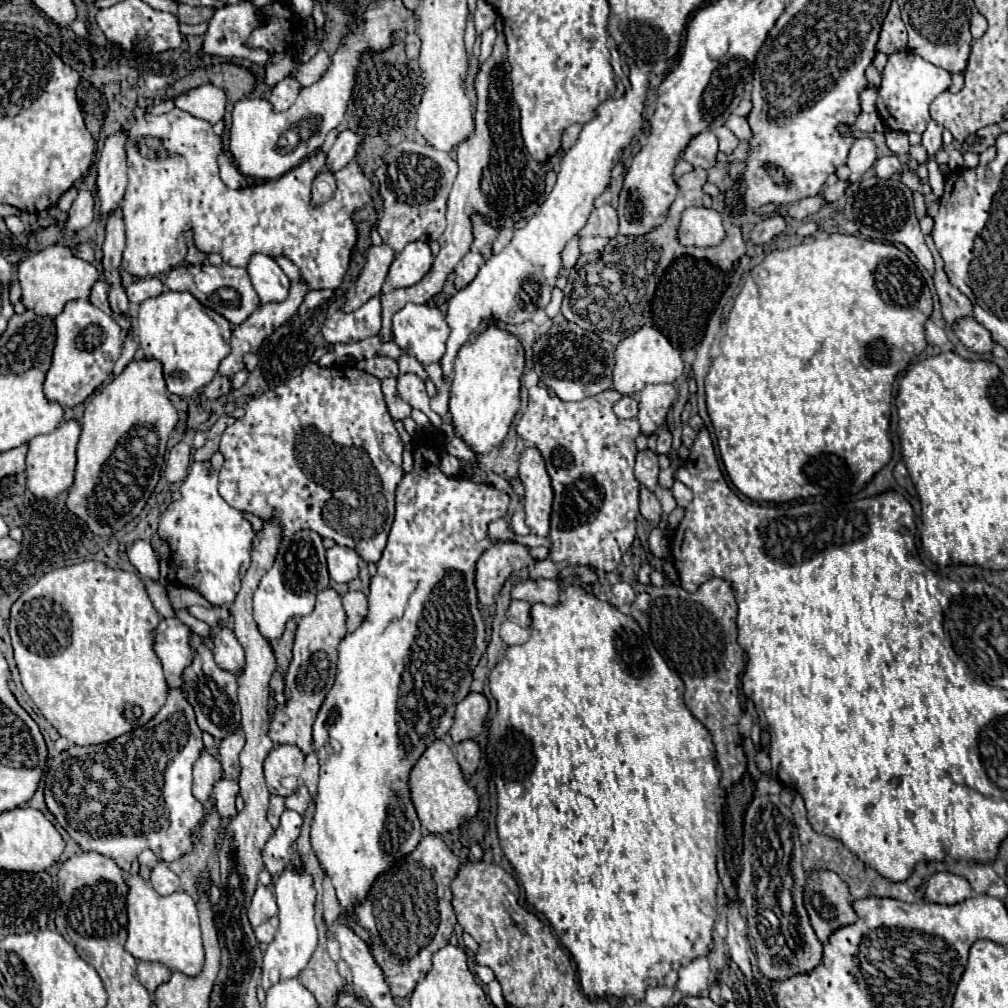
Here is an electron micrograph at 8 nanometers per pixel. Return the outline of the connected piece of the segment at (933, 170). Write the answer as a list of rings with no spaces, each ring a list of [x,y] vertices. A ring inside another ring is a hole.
[[[927,160],[928,183],[932,193],[940,198],[944,192],[945,176],[940,172],[939,165],[935,160]]]

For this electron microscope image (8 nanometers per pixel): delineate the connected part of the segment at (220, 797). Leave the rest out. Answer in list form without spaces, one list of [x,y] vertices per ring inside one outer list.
[[[222,777],[216,785],[214,785],[214,799],[216,799],[216,809],[222,817],[230,819],[236,815],[236,807],[234,807],[234,801],[236,801],[236,795],[238,795],[240,787],[238,787],[238,781],[236,779],[228,779],[228,777]]]

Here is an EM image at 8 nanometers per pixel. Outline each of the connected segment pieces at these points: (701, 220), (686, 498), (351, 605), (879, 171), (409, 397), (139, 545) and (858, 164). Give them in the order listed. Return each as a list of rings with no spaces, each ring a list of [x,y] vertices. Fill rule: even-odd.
[[[688,207],[678,225],[678,241],[682,245],[712,247],[724,237],[720,213],[706,207]]]
[[[674,481],[674,487],[672,487],[672,495],[674,495],[674,499],[676,499],[678,507],[686,507],[686,505],[692,501],[692,493],[690,493],[690,489],[688,489],[686,485],[678,483],[678,481]]]
[[[348,591],[342,597],[342,603],[344,603],[344,609],[346,609],[346,617],[348,617],[346,619],[348,631],[358,629],[362,619],[366,617],[366,611],[368,611],[368,597],[362,591]]]
[[[888,155],[888,157],[882,157],[882,159],[876,161],[876,175],[882,177],[882,179],[888,179],[894,173],[898,173],[900,167],[902,167],[900,159],[896,155]]]
[[[414,373],[398,375],[398,395],[414,409],[420,409],[422,413],[426,413],[434,427],[438,427],[442,423],[442,419],[430,409],[430,405],[428,405],[430,399],[428,399],[426,387],[424,387],[424,381],[418,375],[414,375]]]
[[[134,541],[132,547],[128,549],[128,561],[140,571],[142,577],[158,581],[158,559],[148,541]]]
[[[860,137],[852,149],[850,149],[850,157],[848,157],[848,167],[852,171],[850,181],[856,181],[862,177],[862,173],[866,173],[872,163],[876,161],[876,143],[870,137]]]

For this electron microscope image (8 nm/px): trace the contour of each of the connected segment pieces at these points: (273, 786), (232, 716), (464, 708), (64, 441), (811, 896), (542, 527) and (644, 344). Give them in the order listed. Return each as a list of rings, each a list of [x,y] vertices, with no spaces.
[[[292,745],[274,747],[264,761],[264,777],[268,791],[272,795],[282,795],[282,797],[294,793],[297,786],[292,787],[292,785],[302,773],[304,761],[305,755]]]
[[[190,635],[190,647],[194,651],[192,663],[182,673],[182,691],[186,693],[186,701],[194,707],[198,727],[202,731],[208,731],[216,741],[224,739],[232,731],[240,729],[240,711],[238,711],[238,699],[236,699],[236,675],[220,669],[218,663],[212,657],[212,651],[206,647],[200,635]]]
[[[468,693],[468,697],[458,703],[454,725],[450,729],[454,745],[466,739],[474,739],[474,735],[478,735],[484,727],[486,713],[488,713],[488,699],[482,693]]]
[[[64,421],[52,433],[38,435],[28,443],[26,487],[32,491],[32,495],[36,499],[54,499],[72,485],[78,437],[80,437],[80,423],[78,421]]]
[[[810,871],[804,887],[804,903],[810,925],[820,941],[826,941],[834,929],[856,921],[848,887],[834,871]]]
[[[528,447],[522,451],[518,459],[518,479],[524,485],[526,525],[532,533],[546,537],[550,529],[552,487],[544,467],[544,459],[538,449]]]
[[[642,327],[634,335],[622,339],[614,351],[614,373],[612,373],[612,389],[622,395],[632,395],[642,391],[652,383],[672,383],[684,373],[684,363],[680,351],[676,351],[670,341],[654,327]]]

